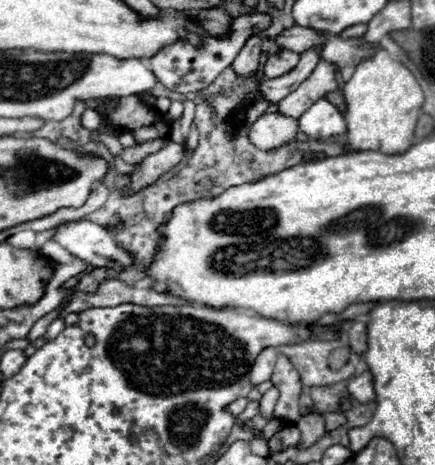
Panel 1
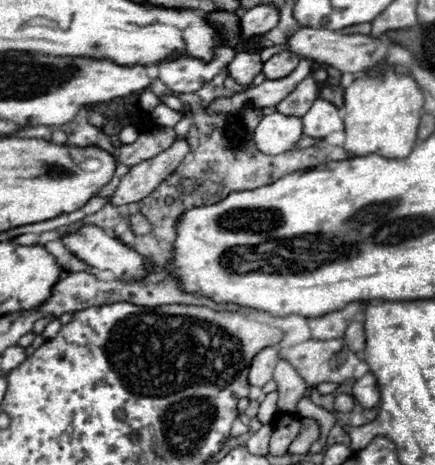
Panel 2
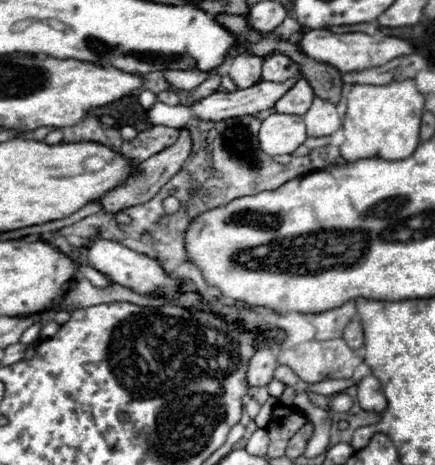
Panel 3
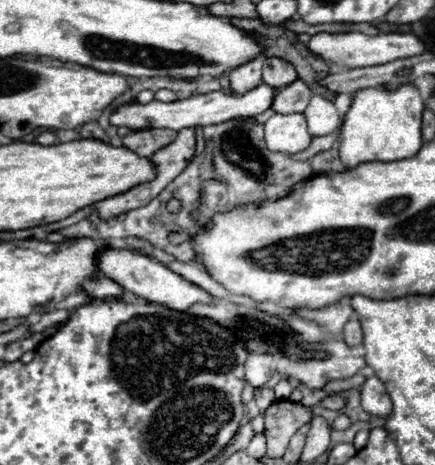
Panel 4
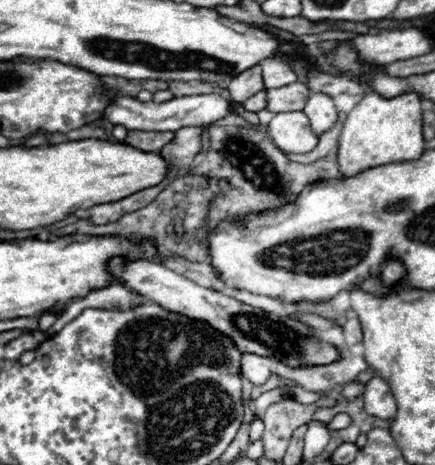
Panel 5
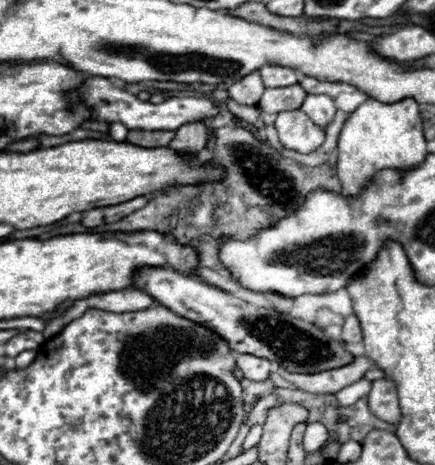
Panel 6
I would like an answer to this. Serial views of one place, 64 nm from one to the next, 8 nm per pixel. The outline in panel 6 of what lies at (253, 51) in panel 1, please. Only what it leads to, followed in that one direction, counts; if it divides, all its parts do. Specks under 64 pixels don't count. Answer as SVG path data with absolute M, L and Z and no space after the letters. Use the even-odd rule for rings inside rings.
M252 72L252 74L244 76L242 80L234 82L228 88L230 98L236 100L238 104L246 104L246 106L256 106L260 96L262 96L262 92L264 92L264 84L262 84L258 72Z

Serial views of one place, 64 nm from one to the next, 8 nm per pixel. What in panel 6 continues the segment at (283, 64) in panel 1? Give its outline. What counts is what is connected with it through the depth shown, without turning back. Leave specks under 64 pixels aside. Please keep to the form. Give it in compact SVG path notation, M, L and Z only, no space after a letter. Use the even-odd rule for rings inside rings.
M272 64L262 66L260 74L264 80L264 86L292 86L292 84L298 84L300 80L298 72L284 66L272 66Z

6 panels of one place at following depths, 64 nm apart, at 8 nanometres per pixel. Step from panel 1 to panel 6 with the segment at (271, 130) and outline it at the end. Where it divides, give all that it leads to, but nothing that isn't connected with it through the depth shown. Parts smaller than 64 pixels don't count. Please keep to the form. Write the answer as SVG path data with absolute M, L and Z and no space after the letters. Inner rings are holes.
M290 110L280 112L276 118L276 130L280 136L280 142L296 152L310 154L322 146L326 140L324 128L316 126L308 116L304 116L302 110Z

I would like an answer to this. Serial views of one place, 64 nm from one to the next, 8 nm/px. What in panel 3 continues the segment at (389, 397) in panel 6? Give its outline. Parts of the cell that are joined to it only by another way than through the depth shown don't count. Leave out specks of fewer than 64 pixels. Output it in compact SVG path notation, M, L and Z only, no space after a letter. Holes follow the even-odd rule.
M366 376L358 382L358 402L360 402L362 410L366 410L366 412L382 414L386 410L388 400L386 400L376 376Z

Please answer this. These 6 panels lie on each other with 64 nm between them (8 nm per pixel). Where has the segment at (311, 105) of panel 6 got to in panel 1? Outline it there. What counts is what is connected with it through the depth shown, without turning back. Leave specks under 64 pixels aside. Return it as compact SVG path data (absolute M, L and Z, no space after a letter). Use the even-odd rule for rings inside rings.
M320 98L308 112L300 116L300 130L310 138L330 138L346 132L344 116L326 98Z

